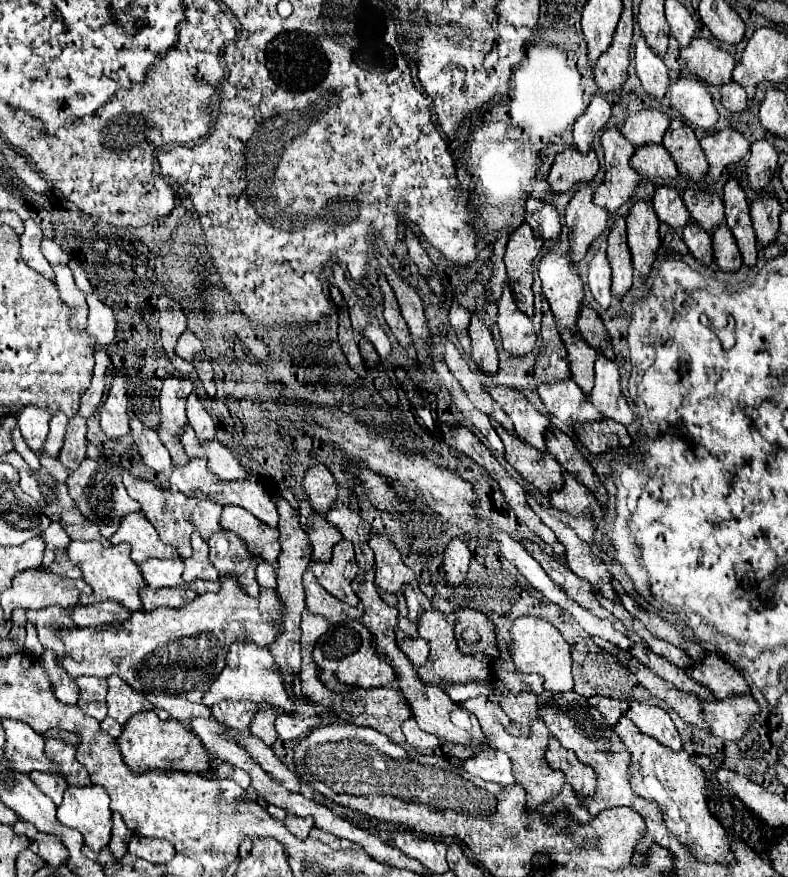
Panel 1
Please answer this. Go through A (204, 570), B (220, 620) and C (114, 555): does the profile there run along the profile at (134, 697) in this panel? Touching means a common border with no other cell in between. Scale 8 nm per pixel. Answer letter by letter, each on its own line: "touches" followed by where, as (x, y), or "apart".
A: apart
B: touches (126, 683)
C: apart

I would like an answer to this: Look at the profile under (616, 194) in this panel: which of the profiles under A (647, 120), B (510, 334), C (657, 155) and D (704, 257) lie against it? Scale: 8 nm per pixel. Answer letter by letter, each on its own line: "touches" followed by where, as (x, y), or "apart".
A: touches (627, 139)
B: apart
C: touches (634, 167)
D: apart

